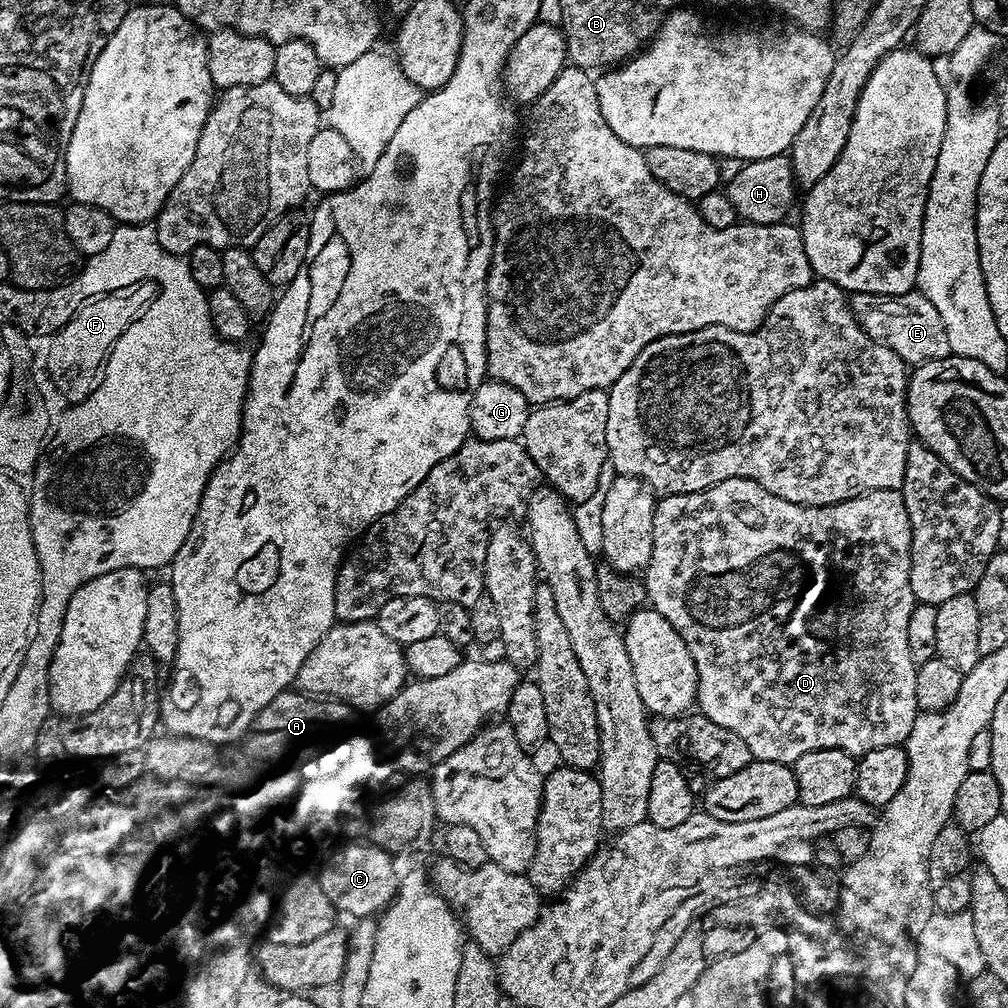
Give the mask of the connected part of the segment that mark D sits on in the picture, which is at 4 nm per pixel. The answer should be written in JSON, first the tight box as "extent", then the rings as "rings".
{"extent":[642,476,918,766],"rings":[[[735,476],[726,482],[718,482],[701,492],[687,492],[686,494],[666,496],[656,500],[654,530],[652,531],[652,553],[650,554],[648,567],[643,569],[642,579],[644,581],[647,603],[655,608],[658,614],[662,614],[662,618],[666,618],[666,622],[670,622],[670,626],[674,626],[674,630],[678,630],[682,642],[686,642],[686,650],[690,650],[690,658],[694,658],[694,666],[696,667],[696,704],[698,705],[699,715],[704,720],[718,722],[718,726],[726,726],[726,730],[731,730],[733,734],[738,734],[738,738],[742,738],[742,742],[746,742],[746,746],[750,746],[750,754],[755,759],[782,762],[791,766],[795,764],[798,758],[802,758],[802,754],[810,754],[810,750],[837,748],[859,758],[870,750],[878,750],[882,746],[890,746],[891,744],[903,745],[907,741],[918,715],[918,698],[914,694],[916,664],[910,658],[910,650],[906,646],[906,626],[910,622],[910,610],[918,603],[916,595],[912,593],[912,587],[910,586],[911,553],[912,527],[910,526],[910,518],[906,514],[906,502],[901,489],[874,490],[873,492],[868,492],[865,496],[855,496],[837,504],[823,504],[817,508],[811,508],[808,504],[786,502],[786,498],[778,498],[774,494],[770,494],[770,490],[758,486],[758,482],[743,480]]]}

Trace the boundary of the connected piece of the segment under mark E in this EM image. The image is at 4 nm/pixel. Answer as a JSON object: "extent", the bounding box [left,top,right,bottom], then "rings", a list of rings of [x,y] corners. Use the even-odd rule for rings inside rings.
{"extent":[850,290,953,366],"rings":[[[919,290],[901,296],[854,292],[850,296],[850,307],[853,318],[860,324],[860,329],[882,346],[890,346],[890,350],[894,350],[894,354],[898,354],[898,358],[902,358],[909,366],[953,355],[950,341],[946,336],[946,327],[939,317],[938,310]]]}

